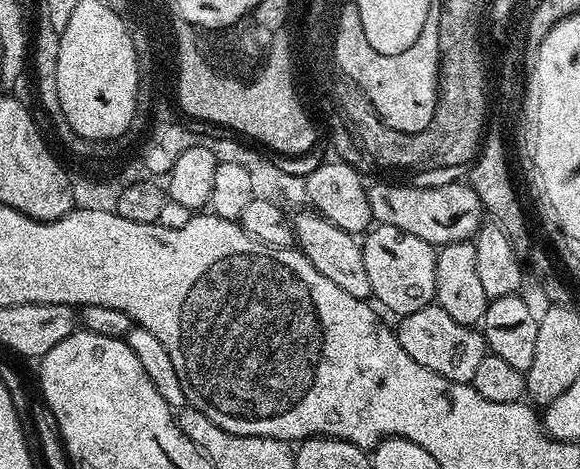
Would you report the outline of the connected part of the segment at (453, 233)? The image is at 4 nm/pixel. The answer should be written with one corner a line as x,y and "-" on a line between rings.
449,181
446,185
370,184
369,202
374,222
399,227
399,231
407,231
434,247
472,241
481,230
483,210
472,184
462,181

